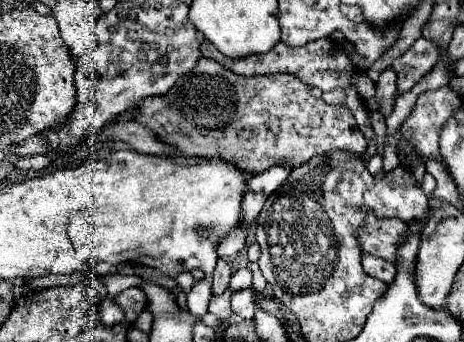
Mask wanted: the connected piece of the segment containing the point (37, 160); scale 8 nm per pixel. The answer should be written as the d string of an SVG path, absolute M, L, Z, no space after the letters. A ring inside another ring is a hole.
M32 155L30 159L26 157L26 159L20 159L18 163L16 163L16 167L18 169L36 169L36 171L40 171L40 169L44 169L44 167L48 167L50 165L50 157L48 155Z

